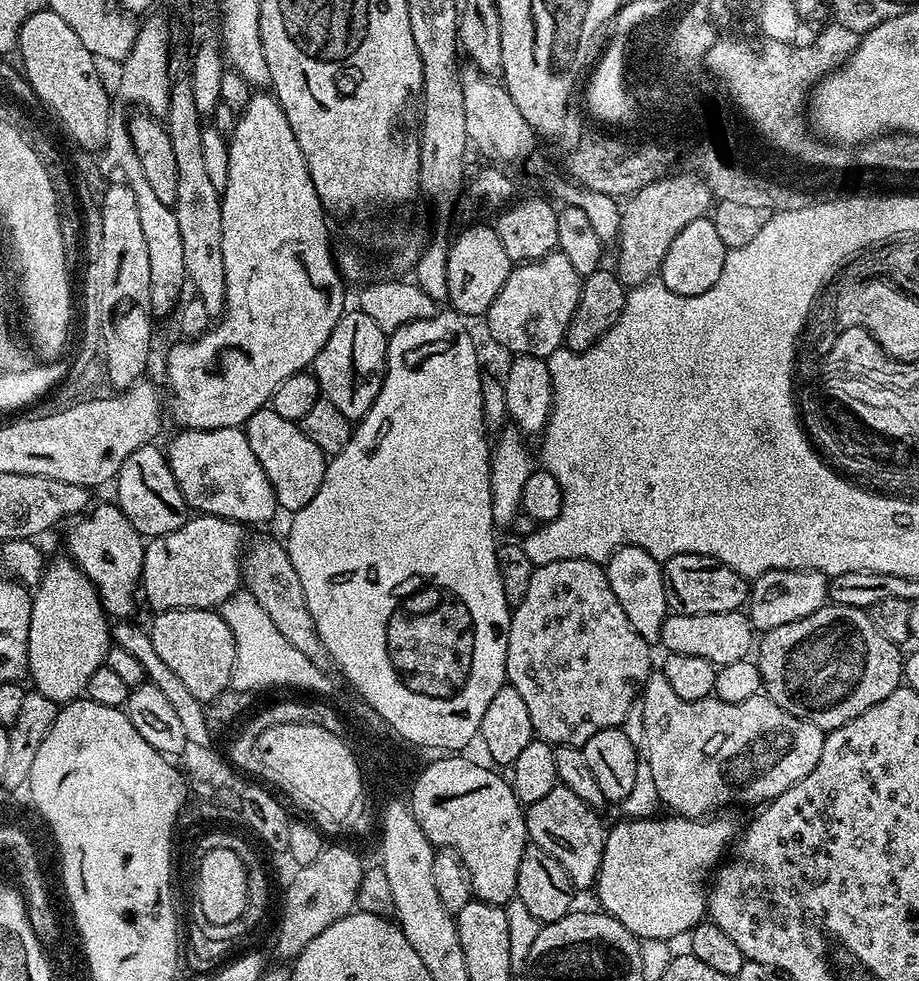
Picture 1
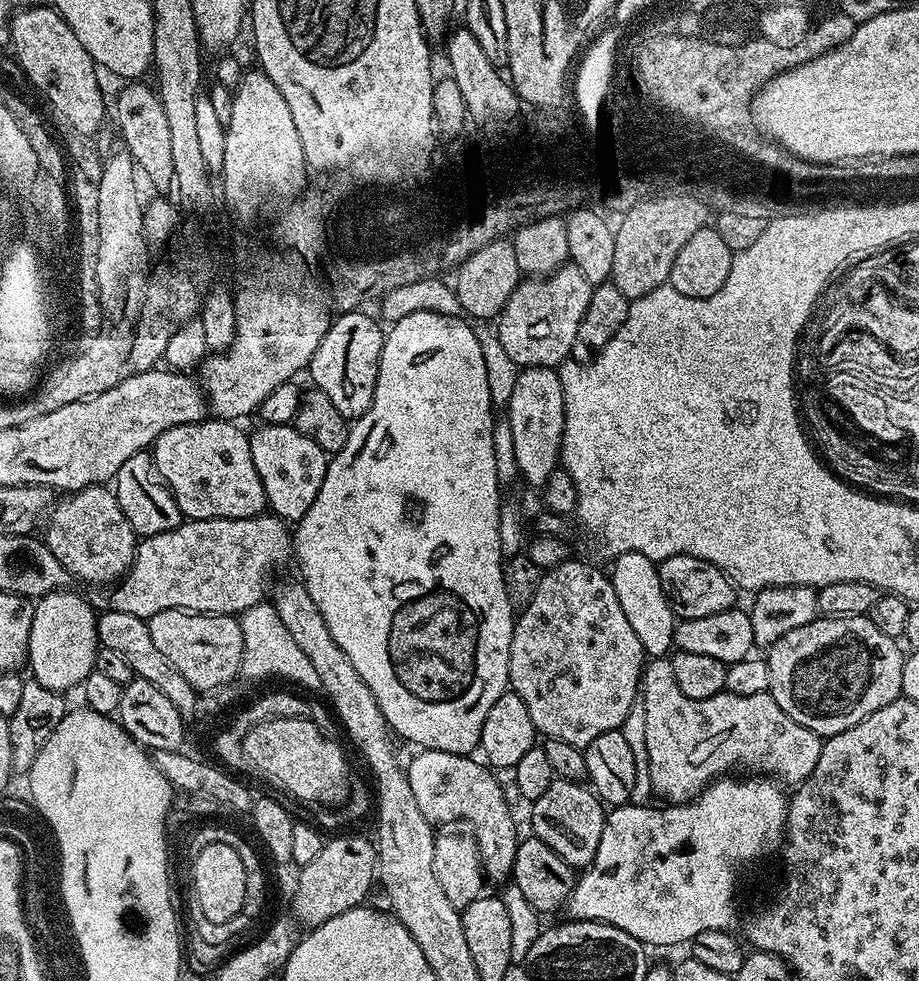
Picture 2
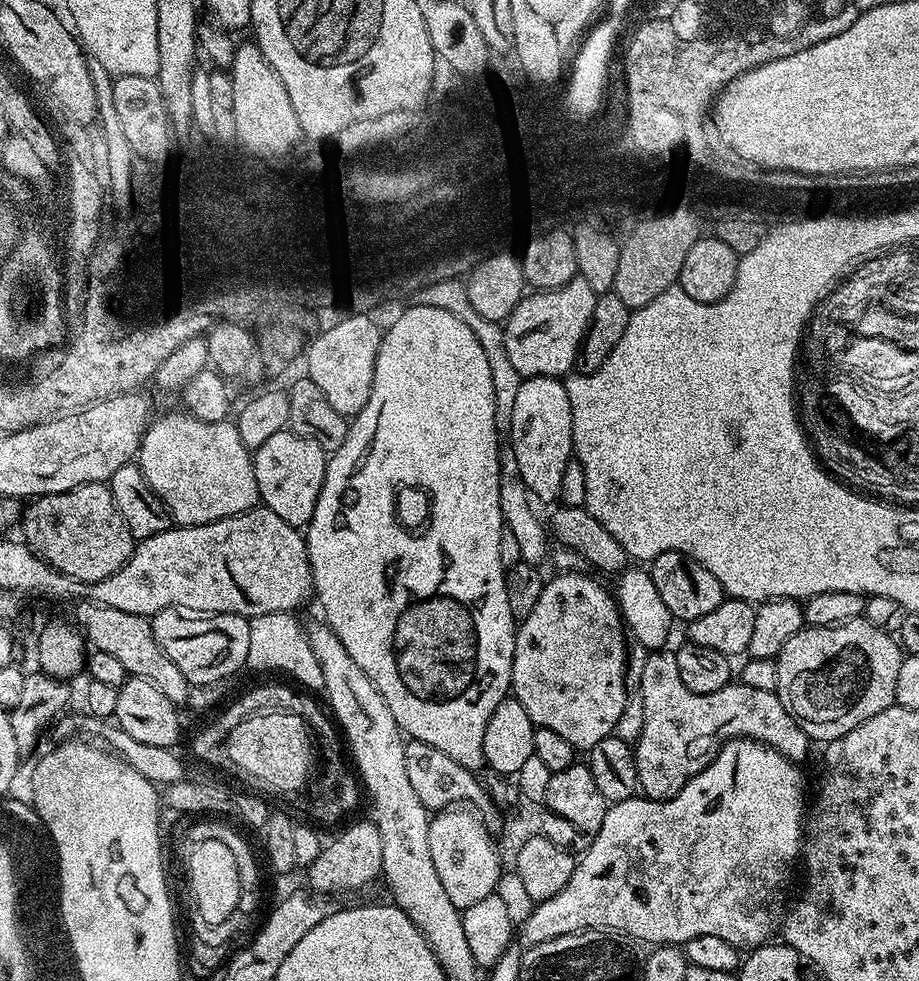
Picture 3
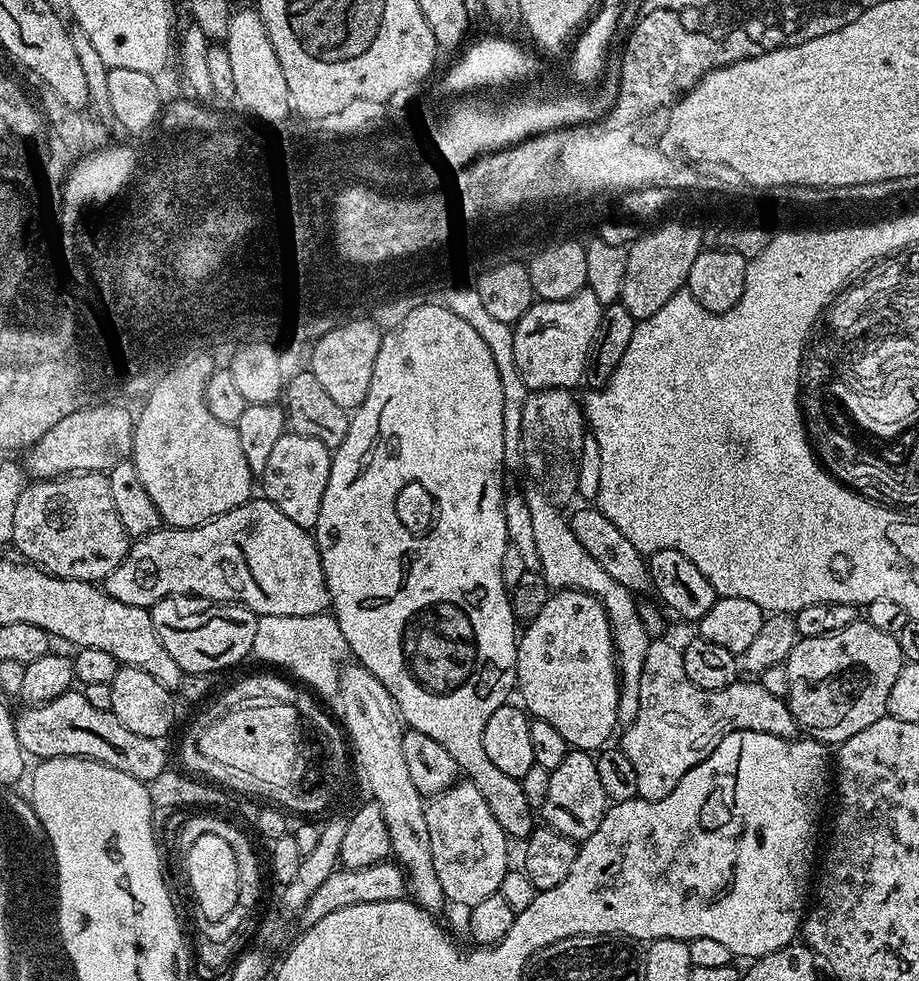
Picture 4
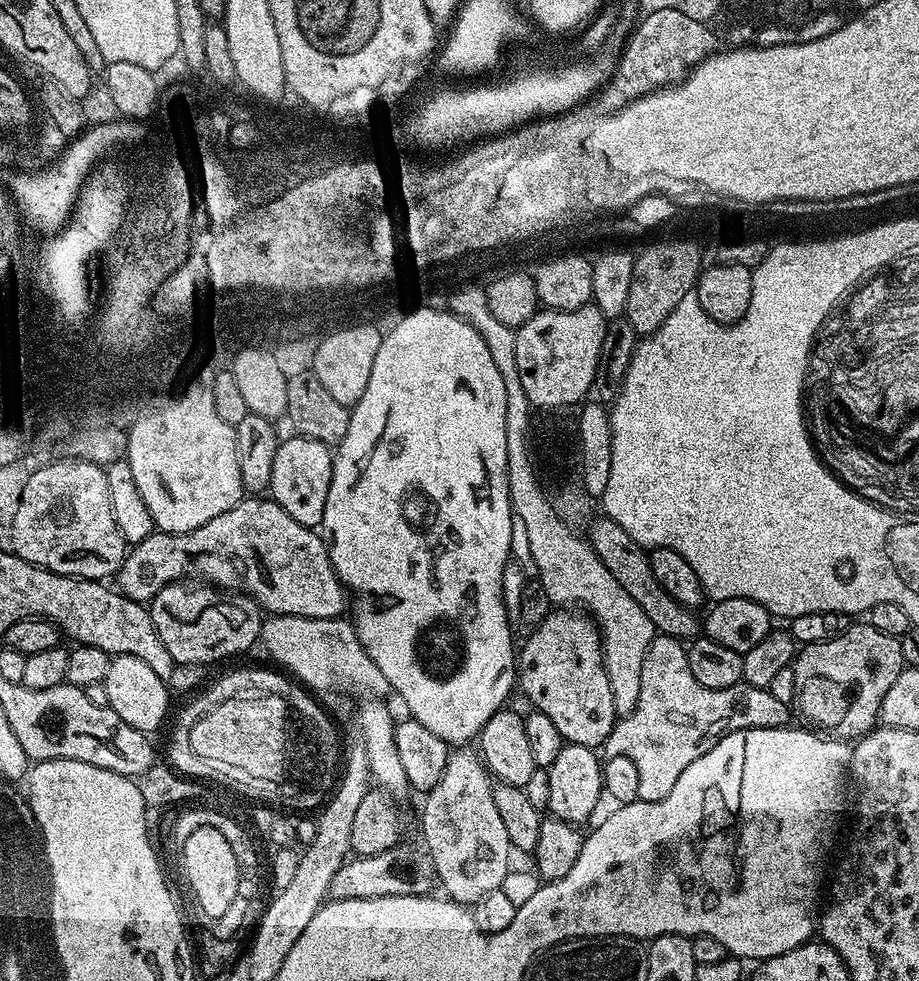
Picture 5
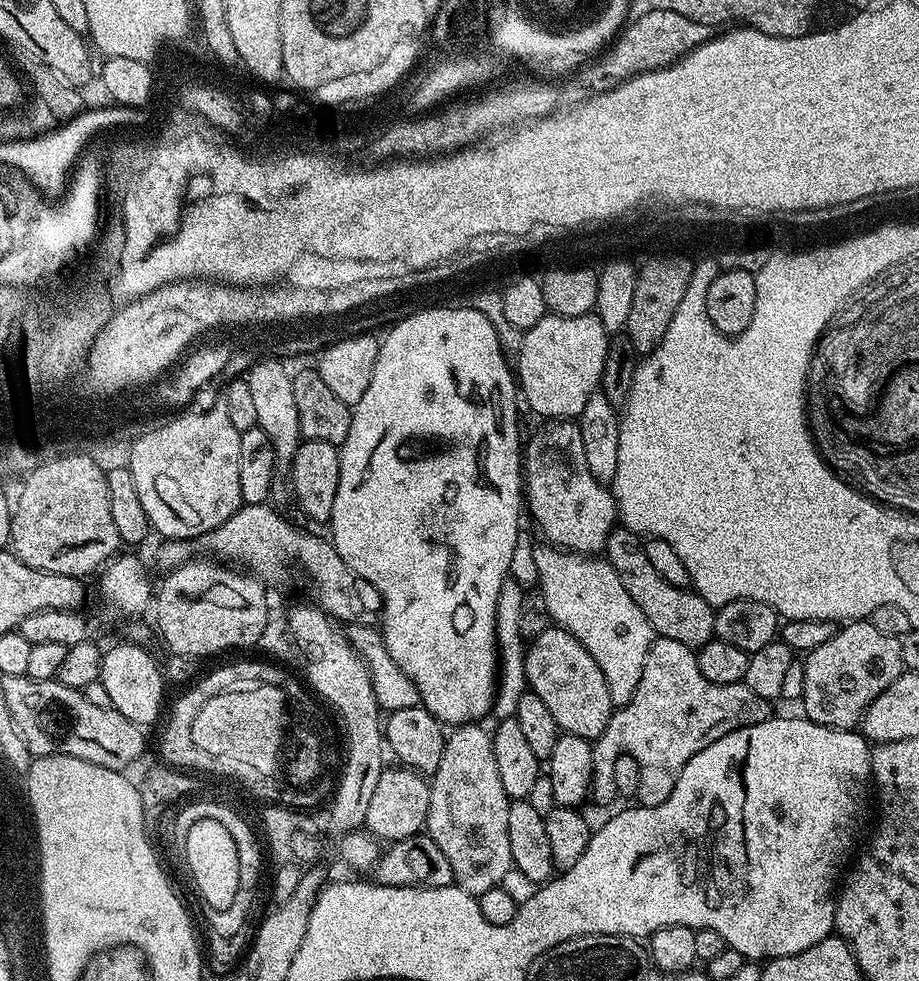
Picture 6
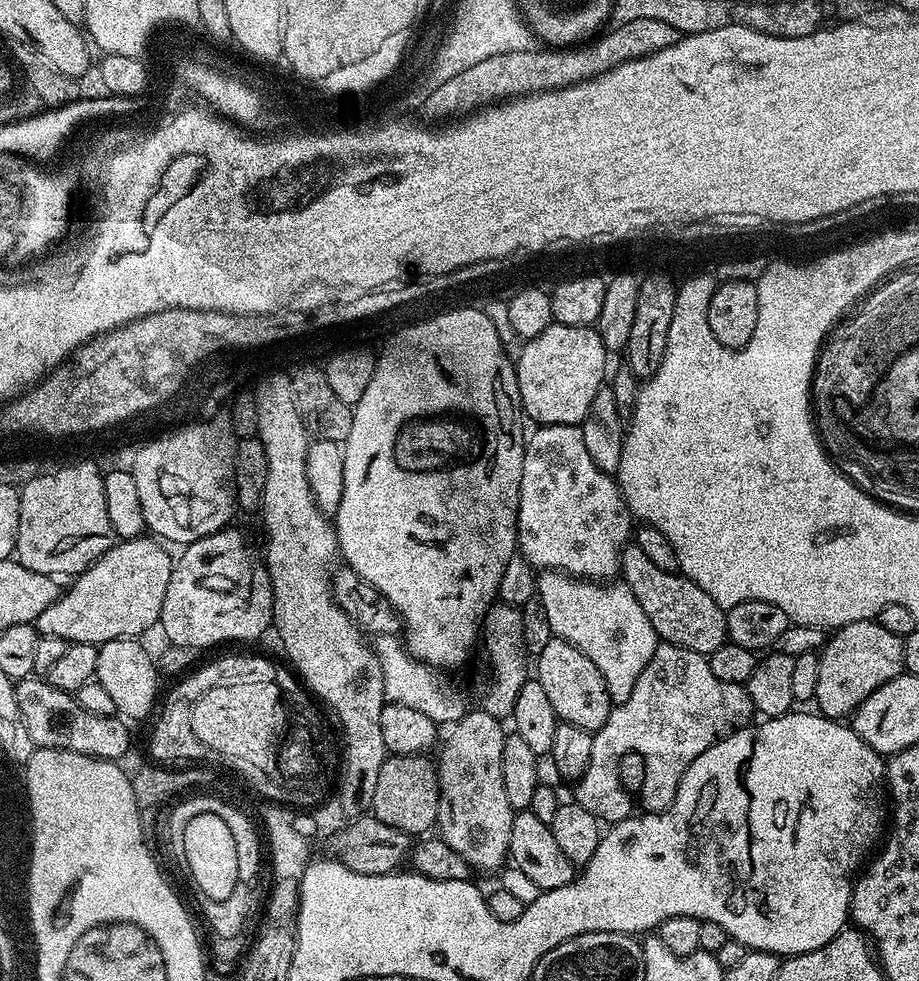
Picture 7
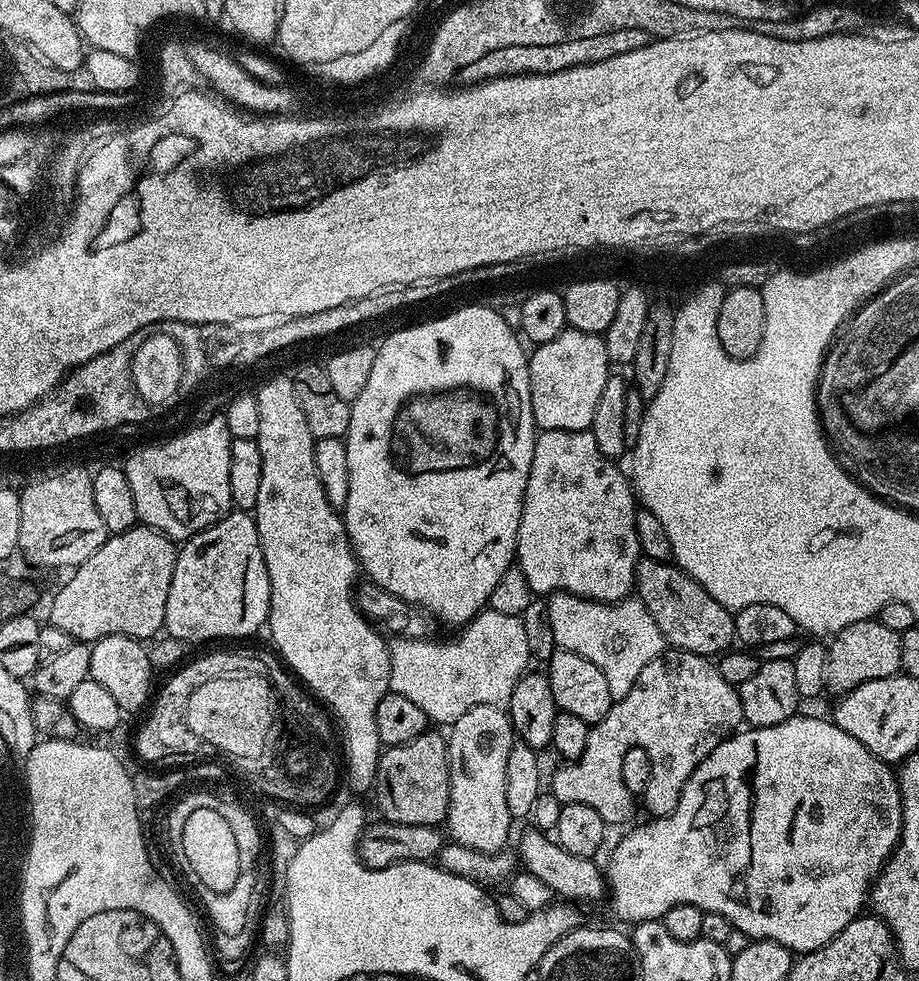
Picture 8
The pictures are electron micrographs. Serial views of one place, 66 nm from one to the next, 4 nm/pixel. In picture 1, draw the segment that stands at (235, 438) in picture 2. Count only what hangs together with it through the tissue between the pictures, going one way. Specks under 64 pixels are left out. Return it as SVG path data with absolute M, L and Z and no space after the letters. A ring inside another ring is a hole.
M243 427L219 428L218 430L180 430L175 433L172 445L166 448L168 465L178 482L189 509L193 513L206 516L221 516L223 520L231 520L241 526L248 524L268 524L278 513L276 491L266 478L266 470L254 458L254 450L250 450L250 442L246 438Z

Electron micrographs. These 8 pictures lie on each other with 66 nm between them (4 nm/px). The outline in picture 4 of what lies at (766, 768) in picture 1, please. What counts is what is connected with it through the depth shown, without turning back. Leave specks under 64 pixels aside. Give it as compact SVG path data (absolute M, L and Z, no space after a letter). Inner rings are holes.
M656 638L651 641L648 645L648 649L646 650L646 662L642 665L642 686L638 686L638 718L634 718L634 722L632 724L627 725L623 729L624 737L618 741L618 747L621 752L626 754L626 758L630 758L631 764L634 766L634 770L636 771L636 777L638 778L638 790L636 791L637 797L642 800L661 800L662 798L666 798L666 794L670 794L674 790L674 786L678 786L678 782L685 776L686 773L694 766L698 766L701 762L708 757L708 755L716 749L718 746L718 742L722 742L722 738L726 738L726 734L730 734L731 732L765 732L766 734L774 734L775 736L781 736L782 738L786 738L787 740L793 739L797 735L798 725L794 717L790 714L790 710L788 709L787 703L781 697L775 696L774 694L770 694L770 690L766 690L763 688L759 682L752 682L752 684L743 684L743 682L737 682L735 684L731 684L730 686L726 686L722 690L702 690L698 686L694 686L694 682L690 682L686 678L686 666L682 666L682 651L679 647L675 648L674 645L671 644L668 640L658 640L662 638Z

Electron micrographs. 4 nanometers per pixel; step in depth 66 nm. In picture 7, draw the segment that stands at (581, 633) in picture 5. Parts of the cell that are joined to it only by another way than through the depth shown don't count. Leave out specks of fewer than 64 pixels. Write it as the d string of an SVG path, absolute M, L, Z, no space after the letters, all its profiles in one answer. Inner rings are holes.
M555 638L546 642L546 647L534 660L534 679L542 682L542 690L550 697L550 706L554 706L557 717L565 724L582 726L582 730L593 733L604 725L606 718L612 713L614 707L612 695L606 690L606 682L602 674L598 674L598 666L594 666L594 662L590 662L590 658L582 654L582 650L570 646L570 642Z

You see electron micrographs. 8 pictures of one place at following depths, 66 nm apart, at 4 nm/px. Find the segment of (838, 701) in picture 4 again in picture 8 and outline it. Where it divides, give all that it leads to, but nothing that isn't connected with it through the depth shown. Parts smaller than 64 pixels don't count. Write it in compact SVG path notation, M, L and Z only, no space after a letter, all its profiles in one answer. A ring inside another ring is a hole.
M876 618L854 622L850 626L846 626L841 632L837 632L835 636L831 637L827 649L826 688L829 693L831 691L836 692L835 694L851 692L853 688L862 686L862 682L870 682L874 678L895 676L900 672L900 633L886 630L886 626L882 626L879 619Z

